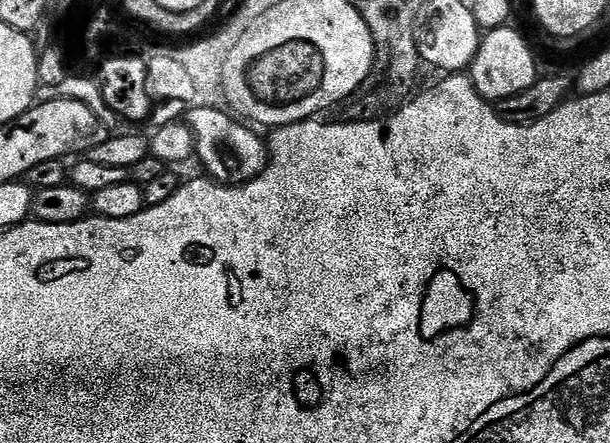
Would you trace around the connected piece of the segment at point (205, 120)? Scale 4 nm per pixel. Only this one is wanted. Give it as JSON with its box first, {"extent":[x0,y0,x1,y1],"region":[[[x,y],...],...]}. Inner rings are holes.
{"extent":[188,106,267,184],"region":[[[198,106],[188,117],[188,125],[196,140],[196,156],[202,162],[203,171],[219,184],[251,182],[266,167],[267,143],[263,139],[261,142],[249,125],[243,124],[225,109],[222,110],[217,110],[214,106]]]}

